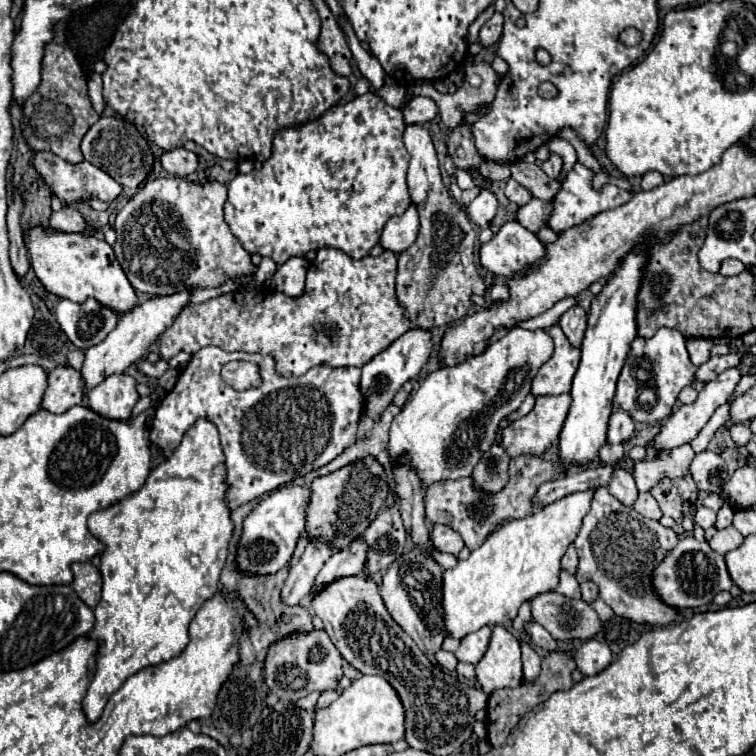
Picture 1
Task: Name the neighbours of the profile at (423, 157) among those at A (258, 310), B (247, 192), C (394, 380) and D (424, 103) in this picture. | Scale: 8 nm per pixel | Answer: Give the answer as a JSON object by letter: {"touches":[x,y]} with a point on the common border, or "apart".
{"A":{"touches":[395,294]},"B":{"touches":[408,165]},"C":{"touches":[419,328]},"D":{"touches":[416,123]}}

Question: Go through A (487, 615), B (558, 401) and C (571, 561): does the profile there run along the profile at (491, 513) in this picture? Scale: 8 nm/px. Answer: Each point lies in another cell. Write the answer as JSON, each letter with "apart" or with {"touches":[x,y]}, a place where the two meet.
{"A":{"touches":[502,525]},"B":{"touches":[527,453]},"C":"apart"}

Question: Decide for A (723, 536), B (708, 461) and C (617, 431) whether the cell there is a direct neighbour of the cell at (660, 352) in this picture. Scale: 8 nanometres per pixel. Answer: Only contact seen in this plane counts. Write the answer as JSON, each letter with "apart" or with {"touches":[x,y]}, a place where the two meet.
{"A":"apart","B":"apart","C":{"touches":[627,413]}}

